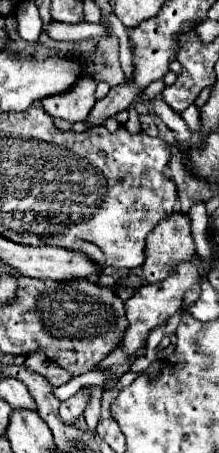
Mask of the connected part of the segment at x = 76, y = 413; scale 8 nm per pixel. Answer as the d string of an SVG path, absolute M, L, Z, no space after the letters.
M81 388L69 400L61 402L61 420L75 424L83 416L83 410L87 408L87 398L91 398L91 392L87 388Z

